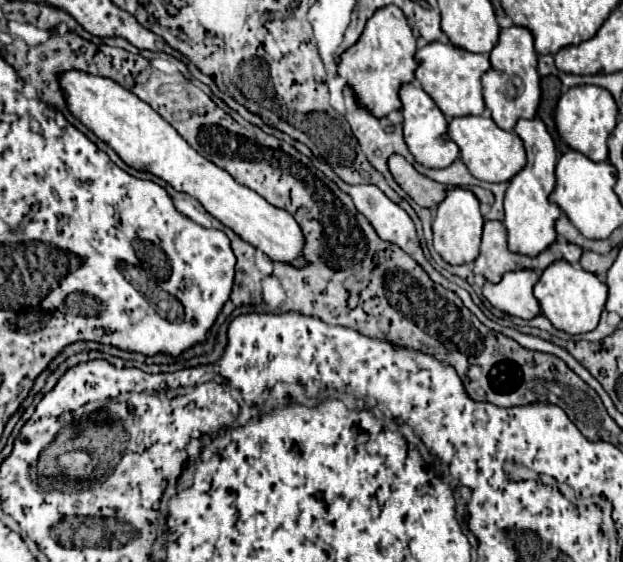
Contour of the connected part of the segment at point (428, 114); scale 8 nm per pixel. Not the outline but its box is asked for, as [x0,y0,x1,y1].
[400,84,460,168]

